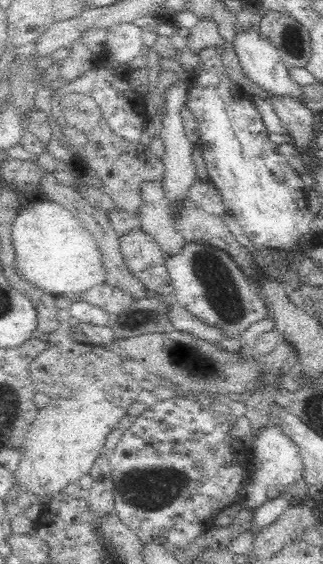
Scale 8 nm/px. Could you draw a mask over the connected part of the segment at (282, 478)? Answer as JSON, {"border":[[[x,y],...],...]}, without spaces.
{"border":[[[269,423],[265,429],[259,431],[259,435],[252,441],[251,464],[244,489],[240,492],[240,497],[234,501],[239,509],[250,508],[257,509],[260,505],[269,503],[269,501],[287,495],[286,487],[297,483],[303,477],[304,464],[300,455],[299,447],[289,439],[281,439],[282,429]]]}

